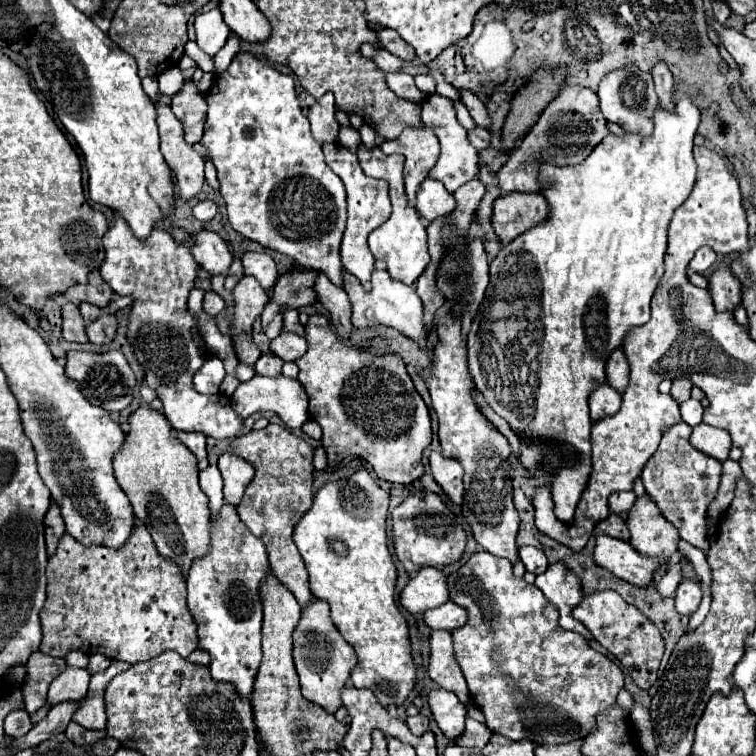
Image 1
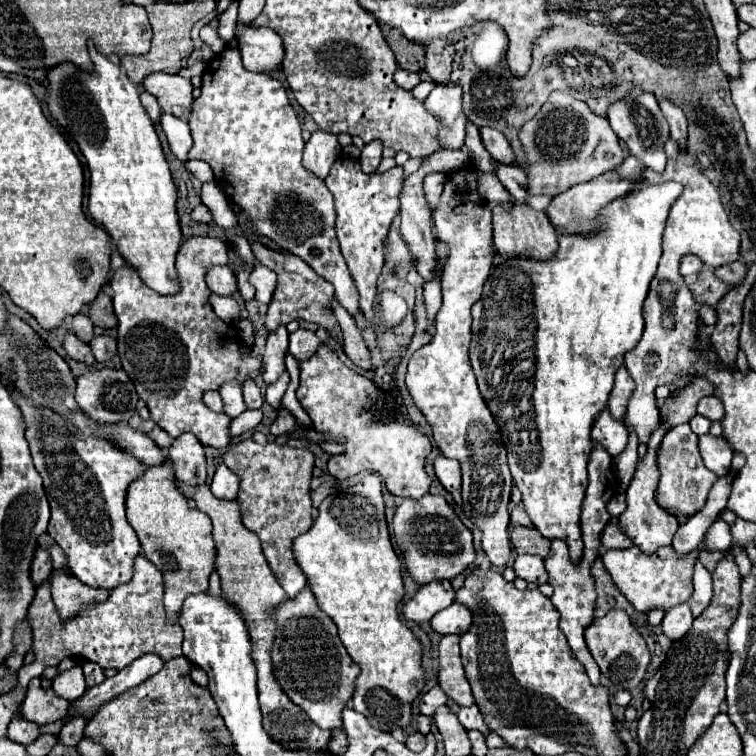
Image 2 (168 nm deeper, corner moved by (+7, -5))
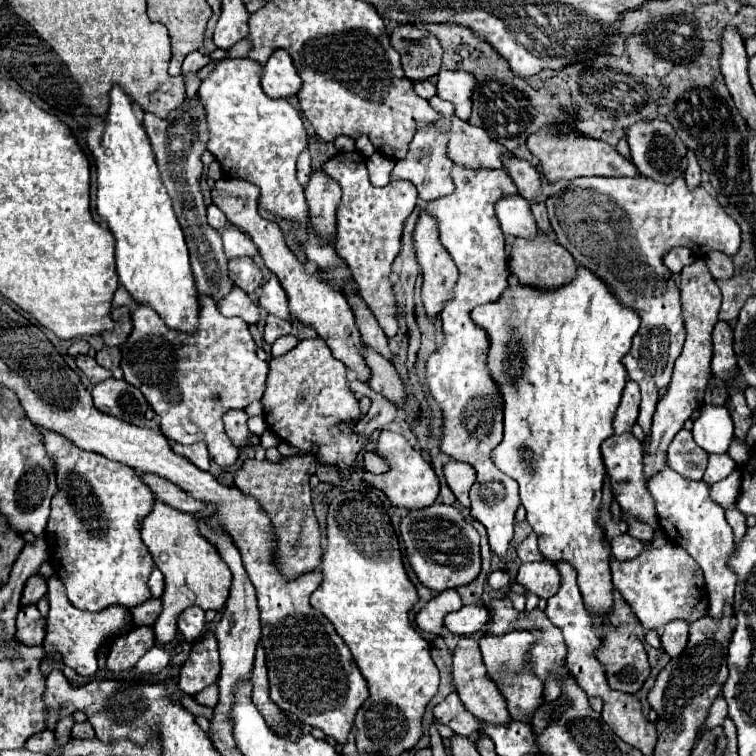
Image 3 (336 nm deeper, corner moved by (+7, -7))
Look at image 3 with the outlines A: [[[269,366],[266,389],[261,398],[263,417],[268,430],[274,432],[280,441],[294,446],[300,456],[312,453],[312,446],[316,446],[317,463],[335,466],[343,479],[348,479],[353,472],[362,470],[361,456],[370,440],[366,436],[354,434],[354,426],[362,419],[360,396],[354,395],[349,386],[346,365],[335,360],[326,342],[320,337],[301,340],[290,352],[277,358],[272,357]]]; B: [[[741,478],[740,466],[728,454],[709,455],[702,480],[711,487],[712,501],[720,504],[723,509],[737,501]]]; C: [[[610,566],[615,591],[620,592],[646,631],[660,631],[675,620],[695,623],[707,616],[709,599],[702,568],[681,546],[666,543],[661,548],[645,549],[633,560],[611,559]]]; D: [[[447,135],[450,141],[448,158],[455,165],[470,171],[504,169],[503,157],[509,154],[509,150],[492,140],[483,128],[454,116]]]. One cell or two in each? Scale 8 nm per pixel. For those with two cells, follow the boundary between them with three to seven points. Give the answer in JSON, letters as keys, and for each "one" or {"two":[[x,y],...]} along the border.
{"A":"one","B":{"two":[[738,466],[728,475],[716,481],[711,487]]},"C":"one","D":"one"}

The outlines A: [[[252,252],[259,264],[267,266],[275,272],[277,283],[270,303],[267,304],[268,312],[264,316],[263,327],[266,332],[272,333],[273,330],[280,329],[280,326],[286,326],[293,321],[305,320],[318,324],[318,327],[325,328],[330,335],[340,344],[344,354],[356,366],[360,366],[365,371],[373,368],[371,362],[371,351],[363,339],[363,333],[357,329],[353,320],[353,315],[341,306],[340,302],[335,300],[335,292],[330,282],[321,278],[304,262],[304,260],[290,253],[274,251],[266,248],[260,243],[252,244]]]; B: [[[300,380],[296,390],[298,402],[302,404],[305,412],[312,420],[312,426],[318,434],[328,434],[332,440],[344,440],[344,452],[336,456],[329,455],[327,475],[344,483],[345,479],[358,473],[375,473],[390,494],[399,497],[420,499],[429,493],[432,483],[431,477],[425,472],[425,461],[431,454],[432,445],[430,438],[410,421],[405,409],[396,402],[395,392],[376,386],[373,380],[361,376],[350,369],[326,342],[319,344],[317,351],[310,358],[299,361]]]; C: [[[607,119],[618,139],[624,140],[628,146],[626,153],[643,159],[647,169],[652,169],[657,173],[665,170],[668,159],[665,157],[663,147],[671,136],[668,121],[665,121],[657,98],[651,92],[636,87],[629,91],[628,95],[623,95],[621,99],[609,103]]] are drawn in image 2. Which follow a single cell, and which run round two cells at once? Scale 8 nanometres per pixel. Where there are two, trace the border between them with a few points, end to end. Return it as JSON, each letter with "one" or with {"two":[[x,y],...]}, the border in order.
{"A":{"two":[[334,299],[330,301],[330,309],[336,324],[340,328],[340,343]]},"B":"one","C":"one"}

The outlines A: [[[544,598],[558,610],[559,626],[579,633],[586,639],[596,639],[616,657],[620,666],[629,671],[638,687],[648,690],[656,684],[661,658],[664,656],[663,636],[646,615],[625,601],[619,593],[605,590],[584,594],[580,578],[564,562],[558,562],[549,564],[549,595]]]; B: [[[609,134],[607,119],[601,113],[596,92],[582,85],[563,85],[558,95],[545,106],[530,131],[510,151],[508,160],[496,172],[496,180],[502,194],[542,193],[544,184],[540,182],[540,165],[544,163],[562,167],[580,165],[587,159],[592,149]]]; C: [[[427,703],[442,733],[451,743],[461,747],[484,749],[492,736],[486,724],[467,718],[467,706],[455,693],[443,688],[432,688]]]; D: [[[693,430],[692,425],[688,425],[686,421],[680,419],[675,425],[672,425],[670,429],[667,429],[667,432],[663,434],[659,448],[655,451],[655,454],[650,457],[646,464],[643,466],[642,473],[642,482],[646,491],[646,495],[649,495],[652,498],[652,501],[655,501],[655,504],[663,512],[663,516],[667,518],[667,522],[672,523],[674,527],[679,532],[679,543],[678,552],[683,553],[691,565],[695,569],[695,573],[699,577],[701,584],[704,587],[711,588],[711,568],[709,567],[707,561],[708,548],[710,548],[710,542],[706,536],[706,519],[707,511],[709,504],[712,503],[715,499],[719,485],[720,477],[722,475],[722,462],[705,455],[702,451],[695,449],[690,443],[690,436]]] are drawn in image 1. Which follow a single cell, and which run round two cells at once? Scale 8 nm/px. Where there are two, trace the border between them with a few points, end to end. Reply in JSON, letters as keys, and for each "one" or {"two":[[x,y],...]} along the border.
{"A":{"two":[[584,594],[571,613],[593,638]]},"B":"one","C":{"two":[[468,718],[464,722],[463,732],[453,742]]},"D":{"two":[[680,538],[696,546],[705,555]]}}

